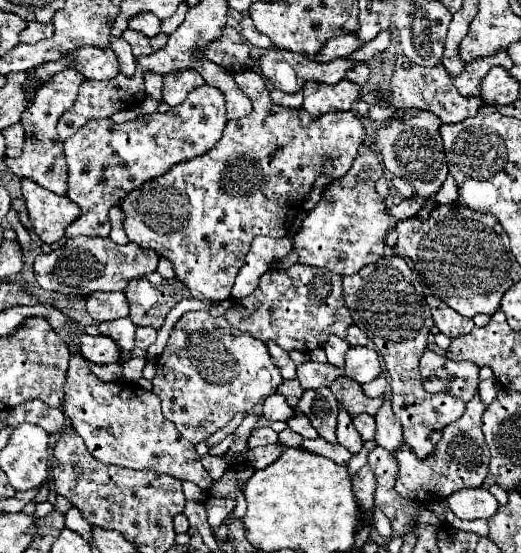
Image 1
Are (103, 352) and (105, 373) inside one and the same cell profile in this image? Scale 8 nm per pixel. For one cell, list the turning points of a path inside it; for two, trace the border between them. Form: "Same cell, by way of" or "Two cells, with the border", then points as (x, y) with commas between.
Two cells, with the border (87, 362), (94, 362), (104, 365), (119, 365), (122, 363)

